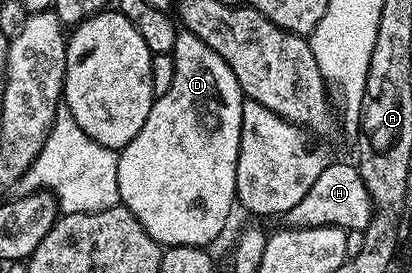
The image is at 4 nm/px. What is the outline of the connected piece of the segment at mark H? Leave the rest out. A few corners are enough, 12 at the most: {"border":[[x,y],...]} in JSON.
{"border":[[356,164],[319,171],[283,214],[291,229],[365,229],[375,206]]}

